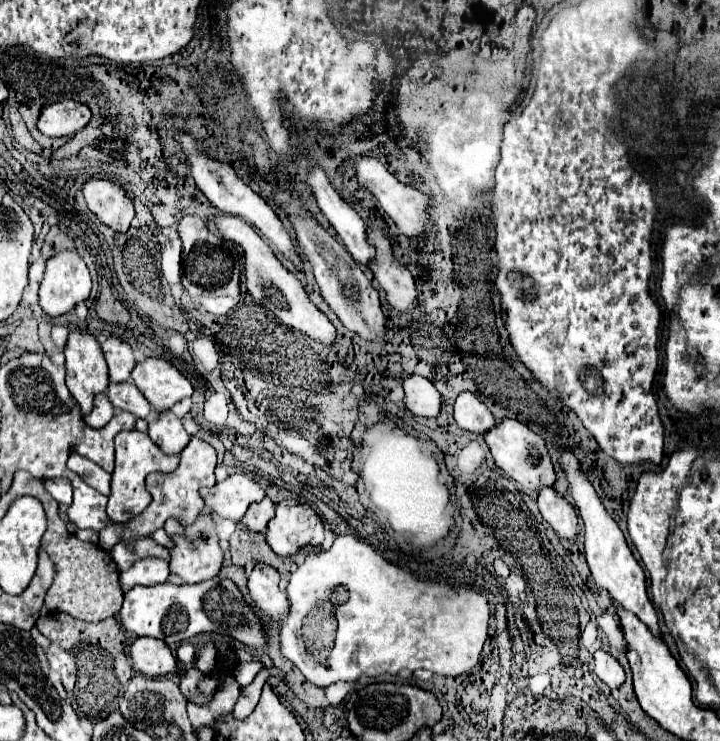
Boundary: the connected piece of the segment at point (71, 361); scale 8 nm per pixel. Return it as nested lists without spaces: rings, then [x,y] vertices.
[[[74,329],[70,333],[66,355],[66,385],[78,401],[82,415],[92,411],[94,395],[108,389],[108,367],[94,335]]]

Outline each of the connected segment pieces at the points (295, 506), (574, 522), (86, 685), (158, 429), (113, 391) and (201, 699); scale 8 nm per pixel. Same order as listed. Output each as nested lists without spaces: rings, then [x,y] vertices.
[[[294,499],[276,505],[276,515],[268,521],[266,543],[278,557],[290,557],[304,545],[318,547],[324,541],[322,519],[310,505]]]
[[[544,487],[538,495],[538,509],[542,517],[548,521],[548,525],[554,529],[554,533],[560,539],[566,539],[568,543],[576,543],[578,539],[578,517],[576,509],[562,499],[556,489]]]
[[[54,611],[38,619],[36,627],[50,639],[50,647],[46,649],[48,663],[52,669],[58,669],[76,715],[98,723],[98,719],[106,719],[106,715],[116,711],[126,691],[126,681],[132,679],[132,665],[126,655],[126,633],[120,623],[114,617],[100,623],[86,623]]]
[[[172,411],[160,413],[160,419],[150,425],[148,435],[168,455],[178,455],[190,441],[190,435],[182,427],[182,421]]]
[[[132,381],[110,383],[108,399],[116,409],[128,411],[128,413],[132,413],[134,417],[140,417],[140,419],[146,419],[146,415],[150,413],[150,405],[148,405],[146,397],[138,391],[138,387]]]
[[[190,667],[188,673],[186,673],[186,677],[182,677],[182,681],[180,681],[180,689],[182,689],[182,693],[186,695],[188,701],[192,701],[196,705],[206,705],[210,699],[198,693],[198,681],[200,679],[202,679],[202,671]]]

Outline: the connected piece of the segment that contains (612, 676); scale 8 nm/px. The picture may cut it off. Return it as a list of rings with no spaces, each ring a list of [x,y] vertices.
[[[604,649],[594,653],[594,673],[610,689],[618,689],[624,683],[624,669],[622,669],[622,665]]]

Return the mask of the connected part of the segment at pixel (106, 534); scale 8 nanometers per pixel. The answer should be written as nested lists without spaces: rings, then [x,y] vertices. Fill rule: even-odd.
[[[111,521],[108,527],[105,527],[99,533],[99,546],[103,549],[112,550],[112,548],[119,542],[120,531],[122,524]]]

